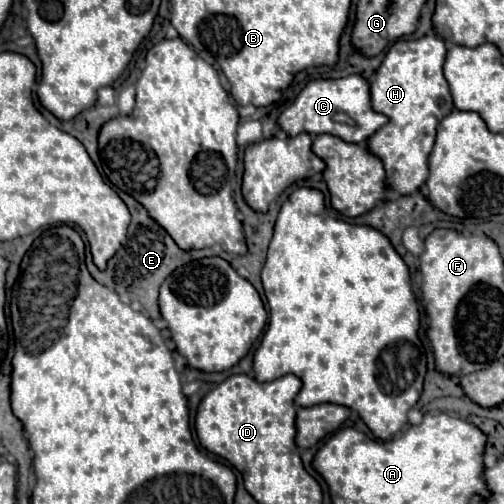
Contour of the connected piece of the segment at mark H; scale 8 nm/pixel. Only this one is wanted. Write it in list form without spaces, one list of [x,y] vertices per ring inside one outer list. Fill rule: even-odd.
[[[424,36],[418,40],[398,40],[388,54],[384,56],[380,68],[376,70],[374,80],[370,82],[370,96],[372,96],[372,108],[384,116],[388,116],[388,124],[384,124],[378,132],[374,132],[366,140],[366,148],[370,154],[378,156],[386,170],[386,184],[402,194],[408,196],[416,192],[428,178],[428,156],[432,152],[434,140],[436,140],[436,126],[438,122],[454,110],[448,82],[442,74],[442,64],[446,58],[446,46],[442,38],[438,36]]]

